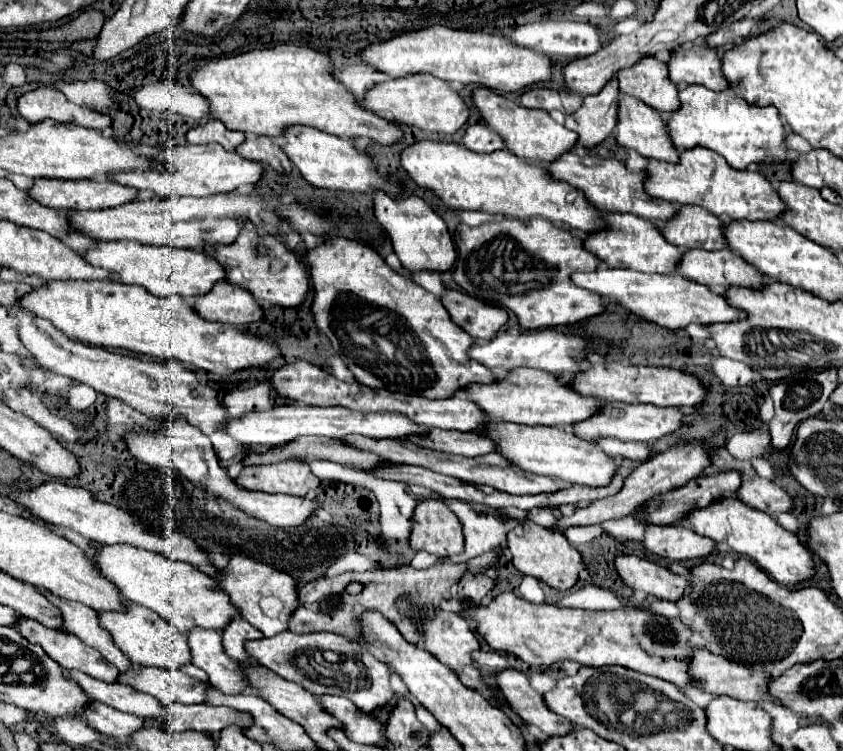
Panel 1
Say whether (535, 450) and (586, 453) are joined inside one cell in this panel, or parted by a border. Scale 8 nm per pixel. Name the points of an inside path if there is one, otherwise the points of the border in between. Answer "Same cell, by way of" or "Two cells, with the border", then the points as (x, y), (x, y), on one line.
Same cell, by way of (560, 452)

